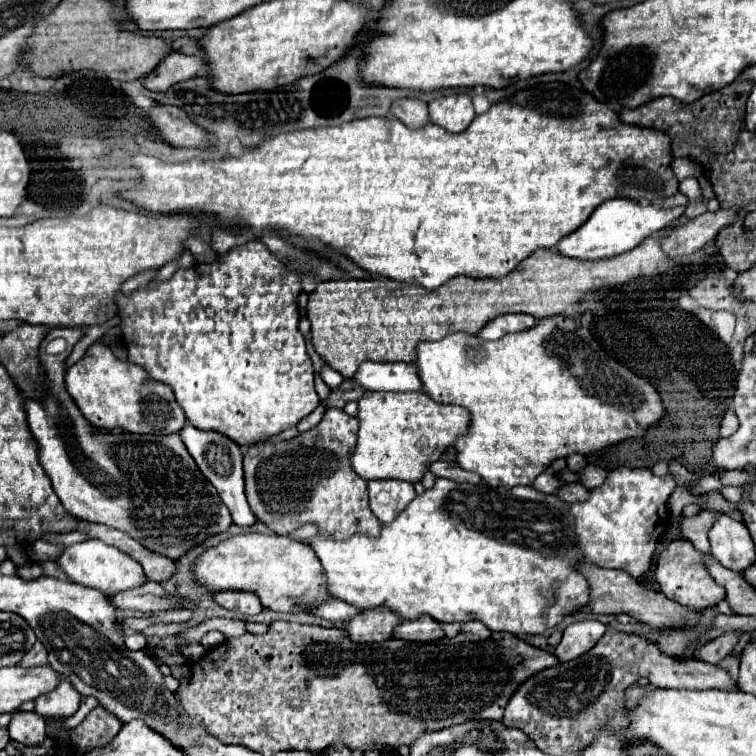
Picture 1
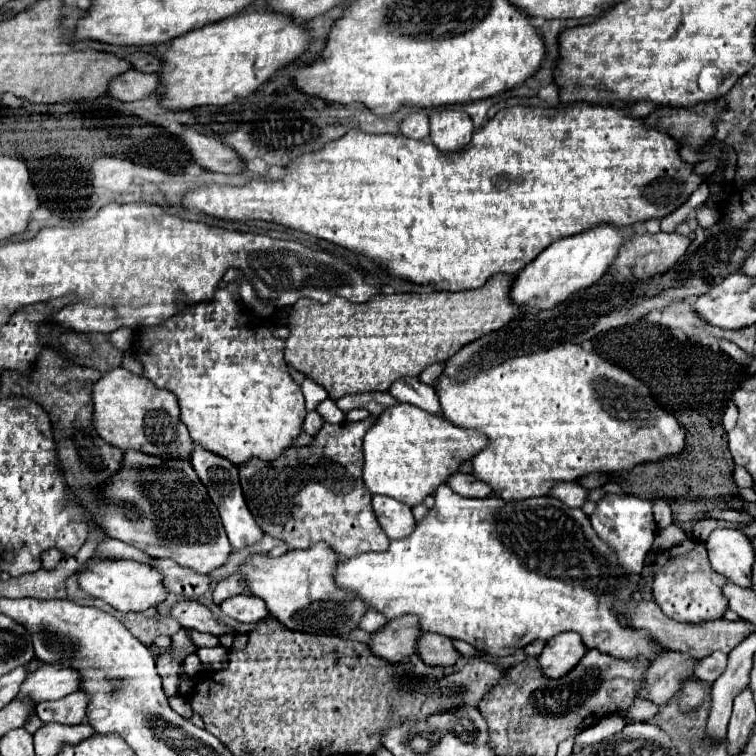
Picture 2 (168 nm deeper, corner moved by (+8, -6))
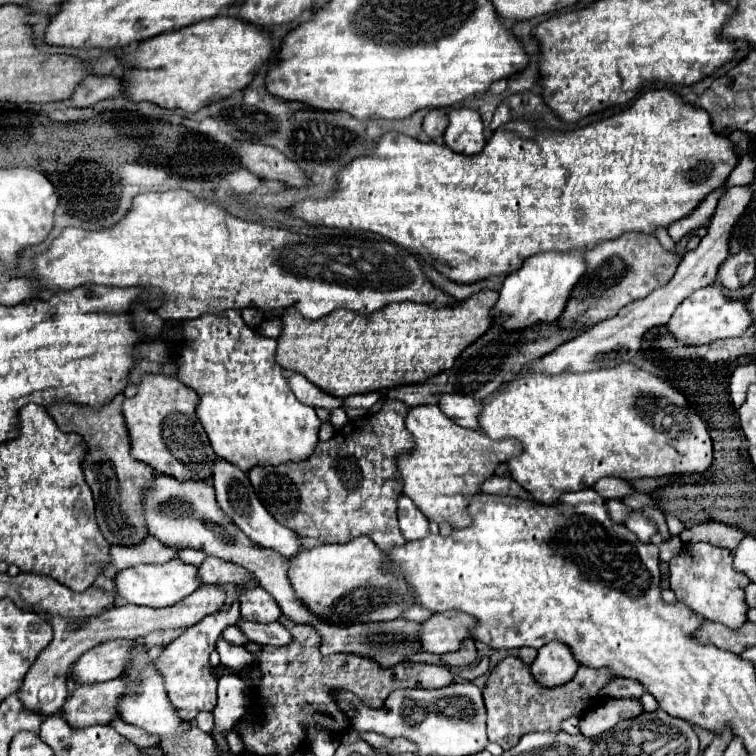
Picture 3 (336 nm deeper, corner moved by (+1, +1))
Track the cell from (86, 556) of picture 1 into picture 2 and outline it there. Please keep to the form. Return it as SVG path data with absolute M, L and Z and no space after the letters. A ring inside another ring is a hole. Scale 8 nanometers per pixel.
M89 559L87 567L77 571L75 577L85 593L103 599L107 605L123 613L145 611L153 605L159 605L167 597L167 591L163 589L161 583L161 573L145 563L137 563L129 559Z

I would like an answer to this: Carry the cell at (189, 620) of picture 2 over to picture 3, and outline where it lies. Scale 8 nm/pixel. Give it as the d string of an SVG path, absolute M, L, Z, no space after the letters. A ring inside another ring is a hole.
M238 622L240 630L248 636L250 642L262 644L262 646L284 646L292 642L292 634L288 634L288 628L280 622L270 622L270 624L260 624L260 622Z

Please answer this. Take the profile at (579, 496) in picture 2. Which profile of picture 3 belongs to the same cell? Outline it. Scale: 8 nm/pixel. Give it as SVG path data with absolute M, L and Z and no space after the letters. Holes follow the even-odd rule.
M602 478L600 482L594 484L594 490L598 494L602 494L604 498L608 498L608 500L614 500L614 498L622 500L622 498L626 498L626 496L636 492L630 482L620 480L620 478Z

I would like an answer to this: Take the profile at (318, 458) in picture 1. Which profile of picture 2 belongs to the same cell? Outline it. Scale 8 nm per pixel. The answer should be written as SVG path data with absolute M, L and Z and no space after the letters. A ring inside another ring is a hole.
M365 419L365 421L357 421L357 423L337 423L337 425L331 425L331 423L323 423L323 427L317 431L317 435L313 437L313 441L305 447L289 447L285 449L277 459L273 461L263 461L263 459L249 459L247 463L239 465L239 477L241 477L241 487L243 487L243 495L245 495L245 501L247 501L247 507L253 515L253 519L257 521L257 525L271 537L277 537L277 539L283 539L285 543L289 543L293 549L307 549L311 547L313 543L327 543L339 557L355 557L355 555L361 555L365 551L385 551L389 547L389 537L383 533L383 529L379 527L377 523L377 517L371 509L371 493L369 489L363 485L363 479L361 479L361 463L363 463L363 455L361 455L361 443L363 443L363 435L367 431L367 421L373 421L373 419Z

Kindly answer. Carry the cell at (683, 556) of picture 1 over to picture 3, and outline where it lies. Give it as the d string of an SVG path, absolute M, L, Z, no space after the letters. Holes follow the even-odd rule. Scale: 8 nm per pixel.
M700 542L686 546L680 556L670 560L670 588L676 598L688 604L698 616L704 616L710 622L720 622L728 628L740 628L740 624L748 620L748 604L744 600L744 588L748 584L748 576L734 570L732 550L726 548Z

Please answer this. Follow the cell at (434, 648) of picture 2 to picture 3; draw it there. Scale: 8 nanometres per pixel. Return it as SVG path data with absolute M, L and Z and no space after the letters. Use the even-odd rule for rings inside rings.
M466 640L458 652L448 652L442 656L442 662L448 666L468 666L478 660L478 650L474 640Z

